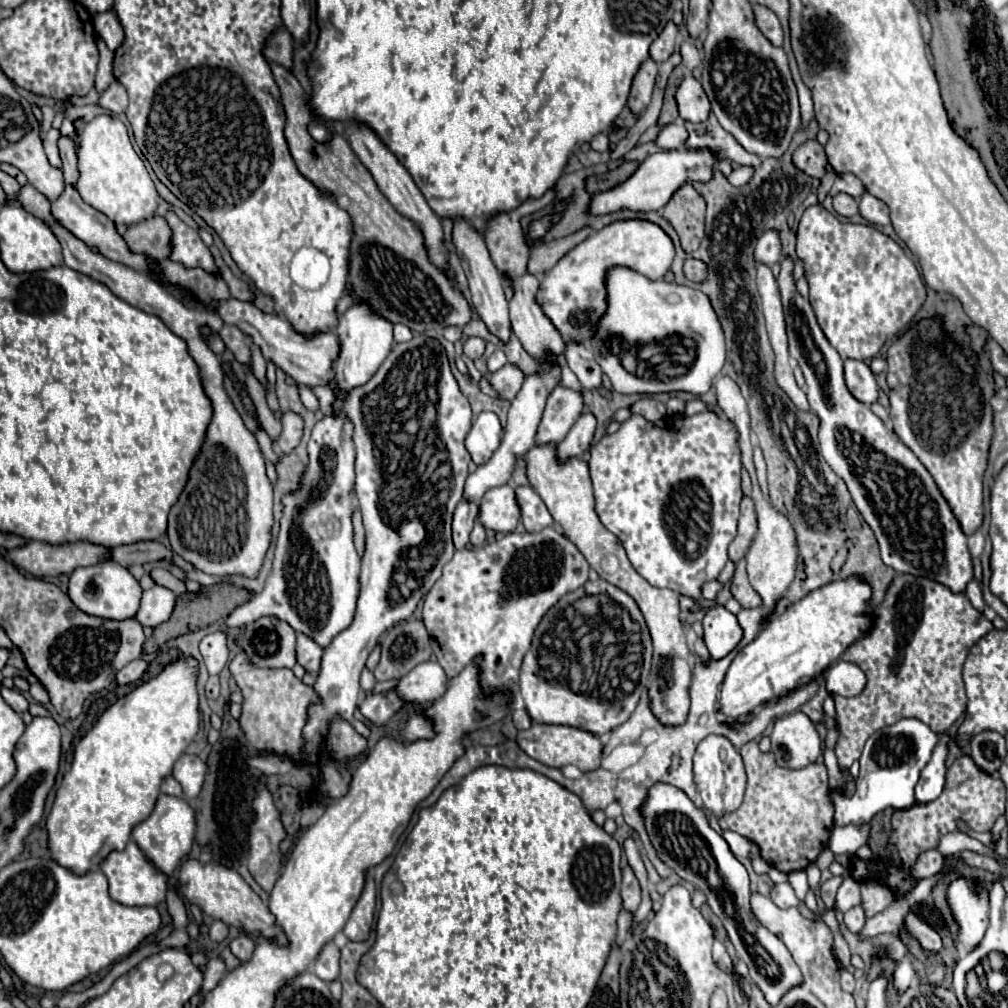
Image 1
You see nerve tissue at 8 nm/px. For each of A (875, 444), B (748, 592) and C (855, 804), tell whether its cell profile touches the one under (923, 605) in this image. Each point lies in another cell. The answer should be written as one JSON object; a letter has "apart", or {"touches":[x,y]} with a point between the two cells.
{"A":{"touches":[933,580]},"B":"apart","C":{"touches":[893,724]}}

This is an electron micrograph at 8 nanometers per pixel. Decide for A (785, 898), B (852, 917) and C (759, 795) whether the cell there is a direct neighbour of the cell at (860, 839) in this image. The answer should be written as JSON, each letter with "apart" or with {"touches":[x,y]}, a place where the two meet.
{"A":"apart","B":"apart","C":{"touches":[830,835]}}

